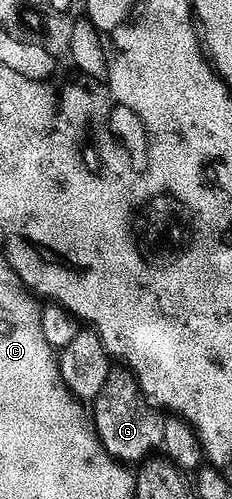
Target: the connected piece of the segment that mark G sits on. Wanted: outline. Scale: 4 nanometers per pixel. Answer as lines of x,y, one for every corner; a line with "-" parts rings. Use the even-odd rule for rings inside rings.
112,366
109,377
105,377
105,385
101,385
101,393
97,393
89,414
101,445
120,463
138,464
162,448
164,412
147,400
135,380
135,375
128,371
126,366

